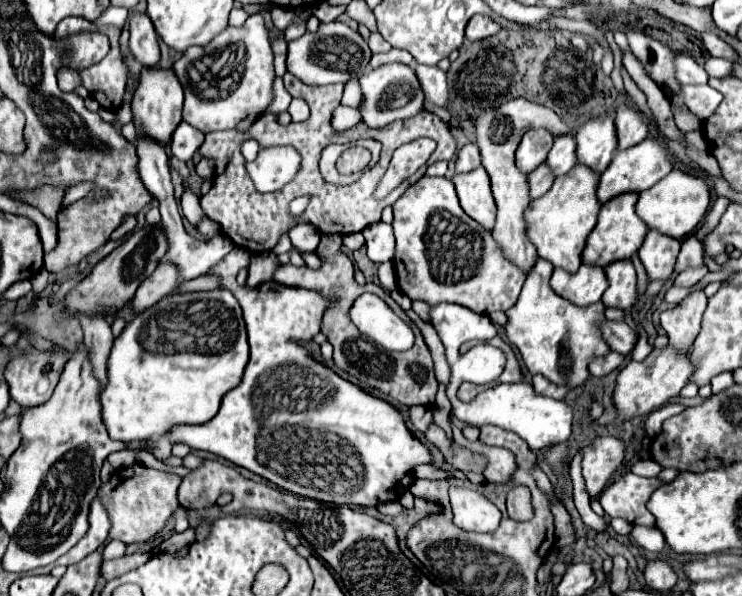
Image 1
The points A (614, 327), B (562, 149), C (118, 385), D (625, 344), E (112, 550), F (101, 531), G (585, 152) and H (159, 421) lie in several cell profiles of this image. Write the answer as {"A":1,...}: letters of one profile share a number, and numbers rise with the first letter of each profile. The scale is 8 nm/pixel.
{"A":1,"B":2,"C":3,"D":1,"E":4,"F":5,"G":6,"H":3}

